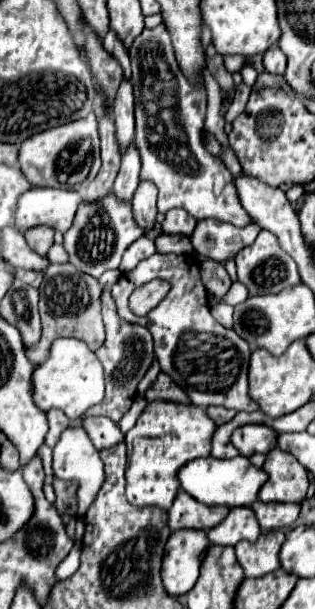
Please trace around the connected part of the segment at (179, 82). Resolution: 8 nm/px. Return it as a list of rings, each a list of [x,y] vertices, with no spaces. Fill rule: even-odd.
[[[140,33],[130,49],[128,49],[130,61],[132,61],[132,85],[134,85],[134,97],[136,97],[136,143],[140,147],[142,157],[142,179],[152,179],[158,187],[158,211],[166,213],[172,207],[186,209],[196,219],[218,219],[232,223],[236,227],[244,227],[252,223],[248,215],[244,215],[244,209],[240,207],[240,199],[234,187],[234,177],[226,169],[226,165],[206,151],[202,145],[202,129],[204,129],[204,117],[206,117],[206,91],[194,89],[178,69],[170,35],[152,35],[152,33]]]

